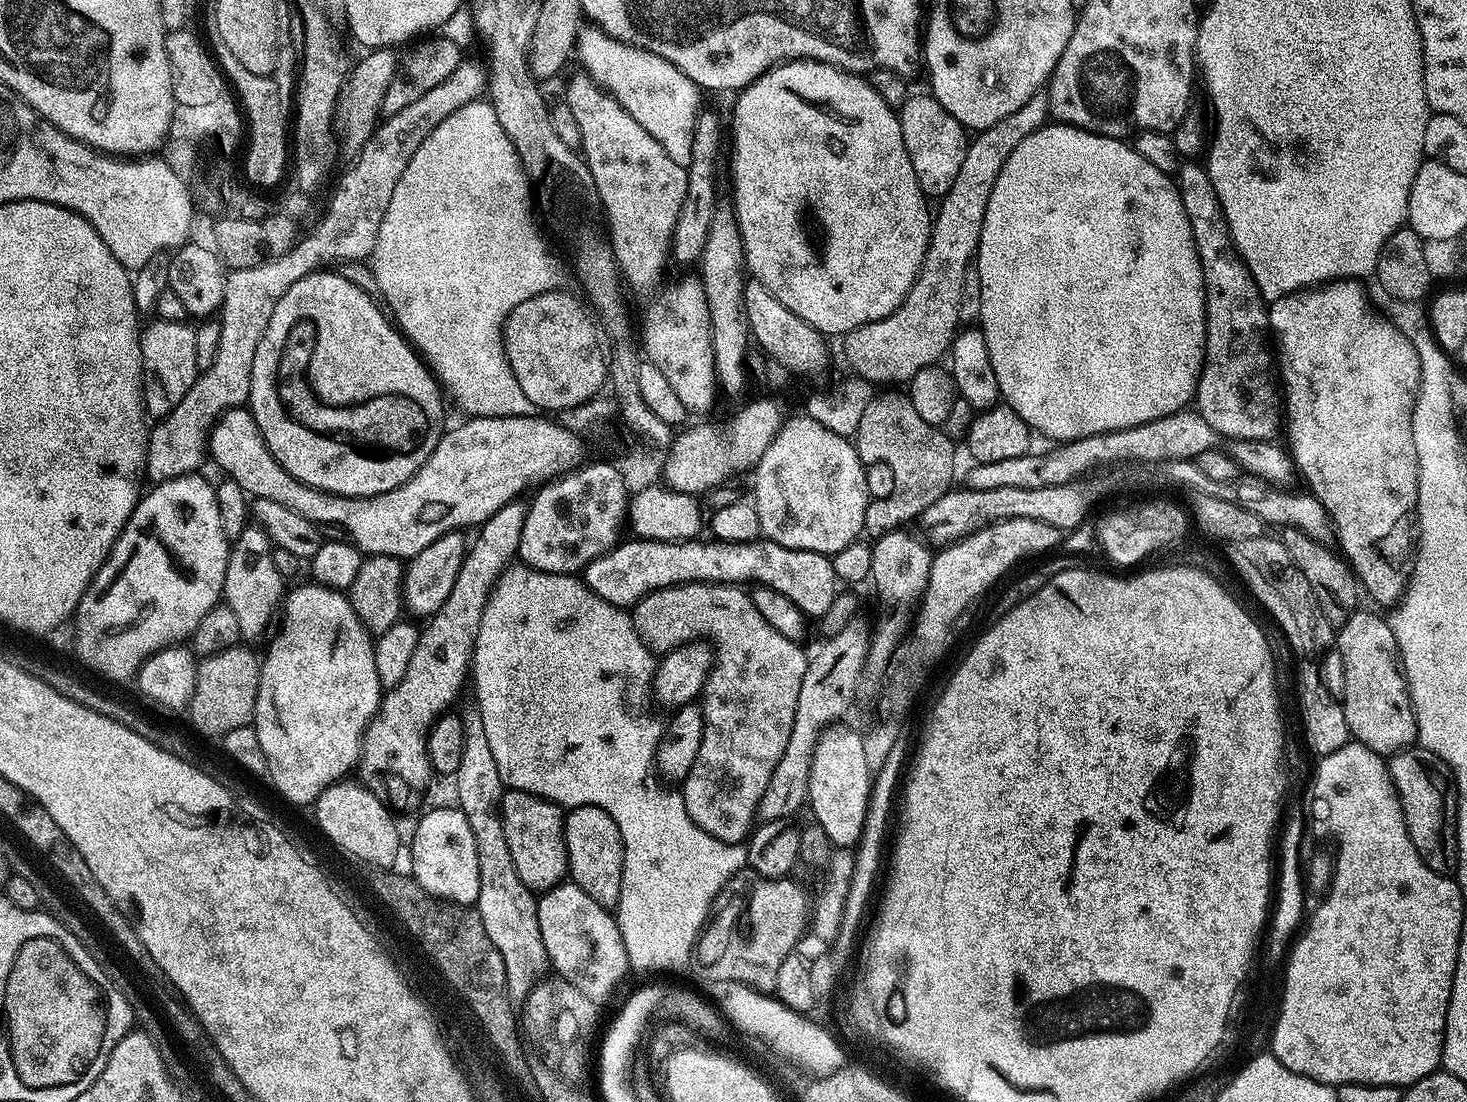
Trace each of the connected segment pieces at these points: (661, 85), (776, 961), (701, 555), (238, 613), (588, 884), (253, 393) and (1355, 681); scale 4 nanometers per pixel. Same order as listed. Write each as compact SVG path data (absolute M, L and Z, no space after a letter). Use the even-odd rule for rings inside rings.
M599 26L581 27L576 37L575 59L586 75L609 92L614 99L674 158L674 162L687 166L690 162L690 150L694 147L694 126L699 118L702 105L702 90L689 76L682 74L674 66L657 54L644 48L616 39Z
M743 867L729 877L726 886L720 889L716 897L714 911L704 925L700 939L694 949L694 964L697 964L707 979L732 979L734 982L747 984L753 990L772 994L776 990L778 966L790 955L793 955L800 935L806 932L806 912L804 894L792 878L773 878L759 876L750 867Z
M639 538L625 539L617 543L615 548L605 552L596 560L591 560L583 569L582 579L590 591L598 594L606 602L616 608L631 609L637 600L649 596L654 590L673 588L676 584L730 584L743 585L743 580L756 580L757 585L778 590L778 594L786 594L794 606L803 610L805 617L820 618L830 607L838 591L838 581L834 574L831 559L822 553L810 550L787 549L765 538L750 541L728 541L717 538L697 538L694 540L641 540Z
M246 526L238 539L231 541L228 549L222 600L230 606L230 610L234 610L238 630L245 641L256 640L267 630L268 623L277 619L286 596L286 580L278 574L278 566L274 566L273 547L272 541L259 526Z
M593 804L571 809L564 817L564 845L568 855L567 875L595 902L606 909L615 909L622 894L624 843L618 826L606 810Z
M336 270L312 272L306 278L294 282L294 286L290 286L290 290L286 290L286 294L278 298L278 306L274 306L274 314L270 314L270 322L258 342L258 350L254 350L248 404L270 454L274 454L276 461L294 478L298 478L298 482L309 484L312 488L323 492L333 492L339 496L377 496L402 486L430 458L434 446L438 446L442 429L445 427L445 401L442 399L442 389L427 363L397 331L393 321L382 311L381 305L379 303L376 305L354 281L347 280L346 277L339 276L338 273L332 271ZM299 396L301 396L300 404L292 404L292 400L298 399Z
M1357 610L1346 623L1339 625L1334 636L1335 651L1340 651L1340 660L1344 663L1344 696L1342 703L1346 714L1346 726L1351 739L1364 744L1380 756L1391 758L1405 748L1417 743L1416 715L1412 709L1412 699L1408 693L1408 681L1405 680L1401 665L1398 663L1396 639L1391 623L1376 612Z

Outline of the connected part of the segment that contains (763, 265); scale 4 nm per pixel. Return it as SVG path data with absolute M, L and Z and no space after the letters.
M789 60L786 64L777 64L771 68L766 74L762 74L754 83L749 84L747 88L739 93L740 96L736 100L736 105L732 108L732 197L731 203L734 205L736 213L736 221L740 227L742 234L742 242L744 243L744 263L747 271L750 273L751 279L762 282L762 286L766 286L766 290L770 290L770 294L774 294L774 298L778 298L778 302L782 302L782 306L786 306L786 310L790 310L794 314L798 314L798 318L802 318L802 322L806 322L810 326L814 326L825 337L837 336L843 337L845 334L852 332L858 326L866 326L870 322L878 322L882 318L886 318L886 314L890 314L903 302L906 294L914 286L916 275L920 272L920 267L924 261L924 255L928 249L928 243L932 237L932 221L934 219L933 209L928 209L930 204L929 197L924 195L922 186L918 186L918 174L914 174L914 166L910 166L910 154L906 154L906 142L902 142L902 126L897 109L886 106L886 102L882 102L882 98L878 95L878 90L874 90L874 86L869 84L863 75L847 72L845 68L835 68L832 64L823 64L817 60Z

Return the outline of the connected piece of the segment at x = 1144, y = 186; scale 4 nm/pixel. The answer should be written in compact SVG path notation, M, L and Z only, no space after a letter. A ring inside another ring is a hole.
M1059 122L1045 123L1037 132L1022 138L1022 142L1014 146L1014 154L1006 158L998 182L994 182L994 191L986 206L986 218L982 222L980 244L976 248L974 271L980 283L978 327L986 338L986 350L990 350L990 366L994 366L994 374L998 377L998 390L1003 403L1013 408L1033 433L1041 432L1052 442L1067 442L1090 434L1133 428L1142 422L1154 422L1154 418L1166 418L1166 414L1179 412L1193 403L1204 365L1208 321L1204 271L1190 230L1190 218L1186 218L1186 206L1182 206L1175 179L1146 162L1131 143Z

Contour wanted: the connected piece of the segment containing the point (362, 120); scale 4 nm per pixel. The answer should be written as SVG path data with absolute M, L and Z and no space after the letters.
M377 48L363 53L364 57L356 65L347 69L344 84L336 99L334 113L334 132L338 137L338 144L345 148L349 154L355 154L366 146L366 142L376 129L381 119L380 107L382 98L386 98L386 90L396 76L398 56L395 51L387 48Z

